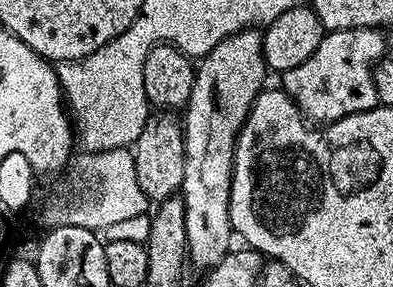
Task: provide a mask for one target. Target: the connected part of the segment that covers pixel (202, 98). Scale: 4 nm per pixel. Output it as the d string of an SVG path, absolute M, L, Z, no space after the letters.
M258 29L239 31L216 45L201 56L194 72L192 93L184 108L184 181L180 197L186 209L186 254L189 262L201 269L216 266L232 250L230 238L236 235L230 220L234 150L252 105L267 86L266 75L262 31Z

